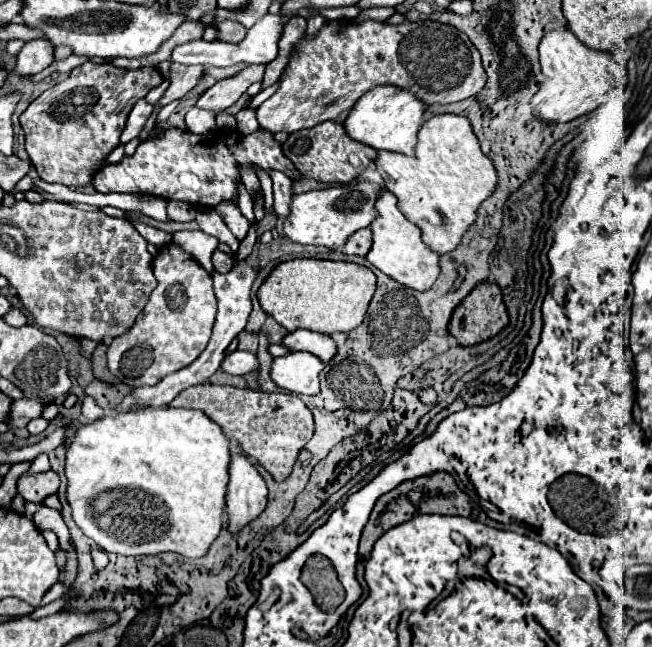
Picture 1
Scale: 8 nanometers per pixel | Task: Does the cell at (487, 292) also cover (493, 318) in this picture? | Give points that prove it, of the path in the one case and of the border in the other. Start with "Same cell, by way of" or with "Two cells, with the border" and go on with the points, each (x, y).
Same cell, by way of (490, 305)

